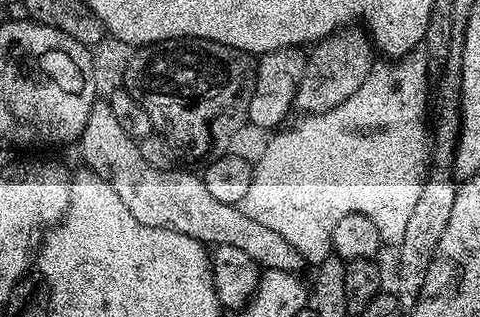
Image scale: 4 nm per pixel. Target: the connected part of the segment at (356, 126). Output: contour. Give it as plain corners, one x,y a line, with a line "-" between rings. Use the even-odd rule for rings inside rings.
416,49
411,50
403,58
390,60
385,64
387,66
375,65
360,88
357,88
356,92
353,92
352,96
349,96
348,100
344,100
342,104
338,104
330,111
307,113
300,117
302,119
295,126
287,125
285,128
271,133
267,137
271,138
267,140
266,147
263,148
258,162
256,158
253,163
252,184
248,187
248,196
244,196
240,209
252,220
260,220
260,224
264,224
264,228
272,228
272,232
280,232
280,236
284,236
284,240
288,240
288,244
292,248
296,248
296,252
303,258
314,256
315,263
319,264
325,261
327,255
331,253
330,237
332,232
336,228
336,224
340,224
340,220
344,220
344,216
349,214
368,216
368,220
372,220
372,224
376,224
383,243
396,244
400,240
404,240
404,231
408,219
412,217
412,212
416,208
416,200
420,200
422,186
428,180
426,165
431,165
432,162
432,130
428,125
428,114
426,118
426,68
428,68
428,58
418,58
418,49

